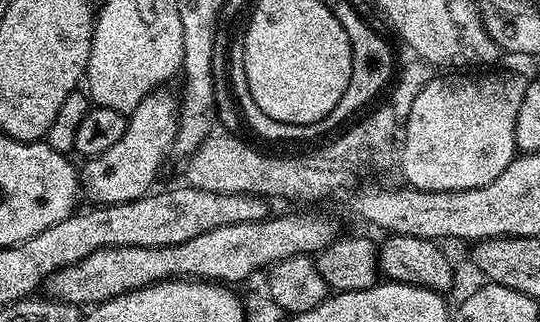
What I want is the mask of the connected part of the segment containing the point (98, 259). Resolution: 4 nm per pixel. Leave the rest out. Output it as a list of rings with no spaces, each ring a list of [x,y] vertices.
[[[302,214],[273,216],[256,222],[220,226],[216,230],[208,230],[208,234],[196,234],[196,238],[188,238],[188,242],[180,242],[176,246],[101,248],[88,254],[88,258],[51,274],[44,285],[45,295],[65,304],[97,306],[120,294],[175,278],[208,280],[234,286],[237,280],[246,280],[261,268],[266,270],[284,262],[284,258],[313,257],[340,236],[334,220],[313,220]]]

